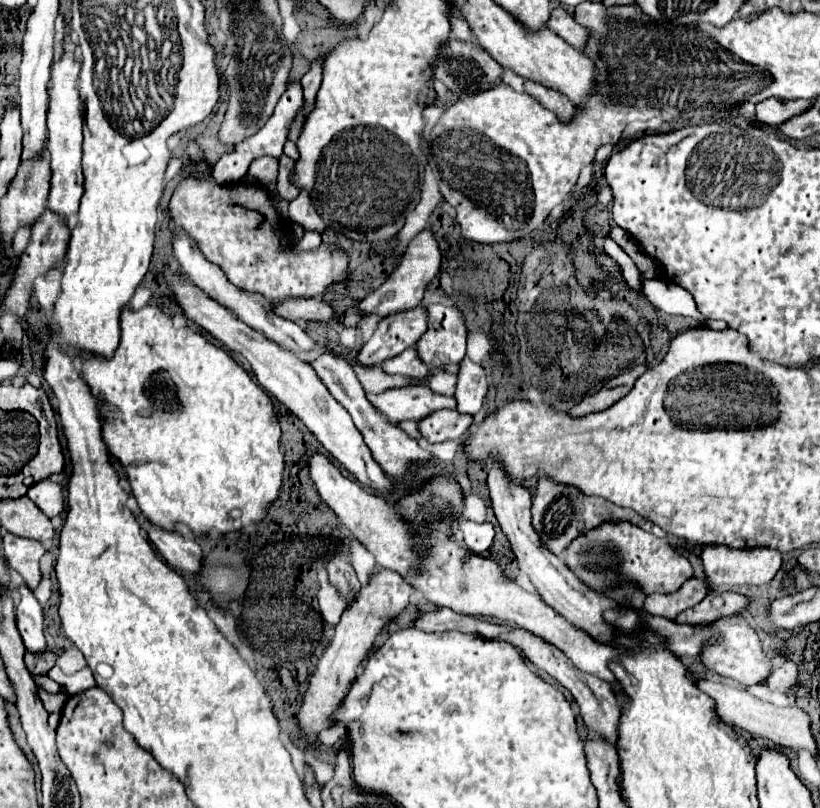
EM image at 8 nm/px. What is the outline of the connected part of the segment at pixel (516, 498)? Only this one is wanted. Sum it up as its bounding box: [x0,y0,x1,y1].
[488,462,616,642]

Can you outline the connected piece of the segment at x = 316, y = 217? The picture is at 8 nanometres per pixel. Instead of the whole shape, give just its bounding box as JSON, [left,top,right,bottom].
[290,190,326,232]

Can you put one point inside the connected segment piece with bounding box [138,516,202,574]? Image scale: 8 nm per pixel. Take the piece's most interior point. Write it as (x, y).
(181, 553)

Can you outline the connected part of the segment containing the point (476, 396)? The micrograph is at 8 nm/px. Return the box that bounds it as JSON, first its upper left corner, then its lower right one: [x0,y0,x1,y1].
[456,358,488,416]

